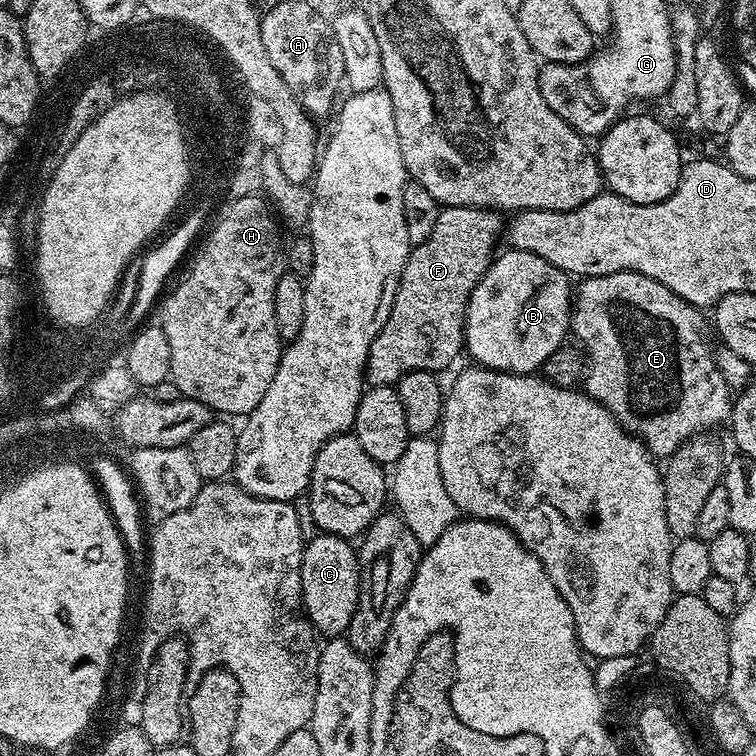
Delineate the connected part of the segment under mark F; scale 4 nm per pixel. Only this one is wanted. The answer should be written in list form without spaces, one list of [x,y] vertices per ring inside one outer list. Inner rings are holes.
[[[441,207],[438,222],[434,222],[434,230],[430,230],[430,238],[409,251],[390,318],[386,318],[386,326],[382,326],[378,338],[374,338],[370,346],[366,369],[369,385],[395,386],[403,376],[411,372],[440,374],[443,368],[448,368],[455,362],[456,355],[464,348],[464,319],[470,294],[474,294],[474,286],[478,286],[491,266],[498,252],[496,243],[502,240],[502,233],[506,228],[506,220],[500,216],[503,215],[499,211],[483,208]]]

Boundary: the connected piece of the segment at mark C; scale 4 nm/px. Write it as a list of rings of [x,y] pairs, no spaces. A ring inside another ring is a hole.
[[[317,534],[304,545],[302,598],[308,621],[324,638],[347,633],[360,601],[360,558],[353,541],[342,536]]]

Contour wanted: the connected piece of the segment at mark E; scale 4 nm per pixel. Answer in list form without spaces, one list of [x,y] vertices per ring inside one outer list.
[[[637,272],[589,276],[581,279],[575,289],[570,332],[586,357],[583,391],[610,410],[613,418],[638,437],[653,457],[672,456],[692,437],[711,433],[711,428],[719,424],[727,425],[732,415],[733,397],[716,365],[713,345],[708,345],[704,316],[701,309],[678,298],[674,290],[659,287],[654,278]]]

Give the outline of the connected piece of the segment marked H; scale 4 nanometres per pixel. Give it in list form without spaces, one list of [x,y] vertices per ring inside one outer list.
[[[257,200],[233,204],[220,220],[220,227],[207,232],[203,240],[204,245],[184,281],[168,297],[165,295],[159,305],[158,326],[166,334],[166,342],[170,342],[168,375],[178,386],[181,397],[202,402],[213,413],[244,418],[266,398],[266,390],[270,390],[278,370],[282,341],[274,322],[274,290],[278,278],[286,271],[286,248],[283,243],[280,245],[282,233],[273,229],[272,221]]]

